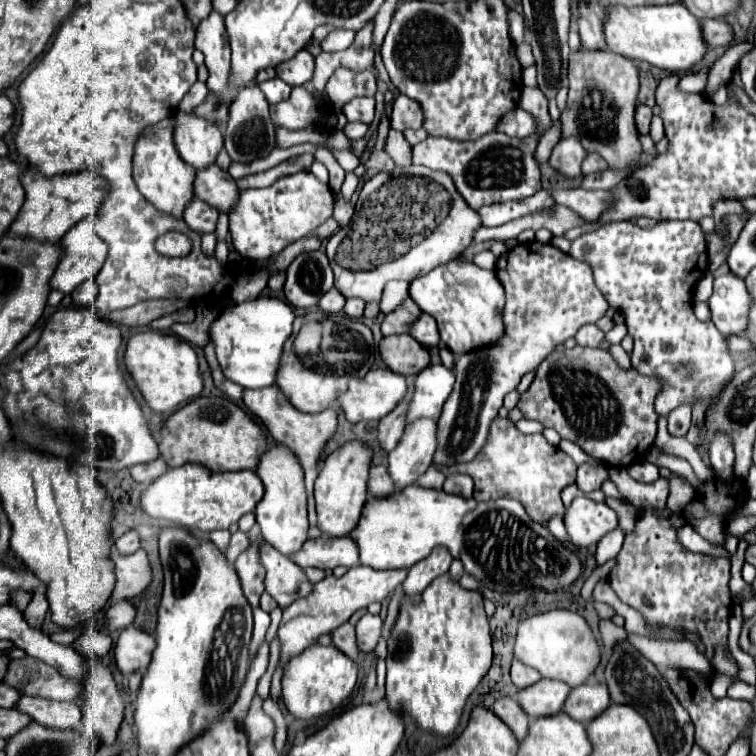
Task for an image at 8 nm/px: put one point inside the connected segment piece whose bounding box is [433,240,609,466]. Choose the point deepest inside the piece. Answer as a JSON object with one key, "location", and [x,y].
{"location":[550,295]}

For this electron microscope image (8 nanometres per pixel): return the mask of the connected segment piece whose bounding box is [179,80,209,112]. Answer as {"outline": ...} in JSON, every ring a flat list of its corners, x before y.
{"outline":[[195,82,193,86,191,86,191,90,185,94,185,98,181,100,181,104,179,104,179,110,195,110,199,104,203,104,205,102,205,98,207,98,207,94,209,94,209,90,207,90,207,86,205,86,205,82]]}

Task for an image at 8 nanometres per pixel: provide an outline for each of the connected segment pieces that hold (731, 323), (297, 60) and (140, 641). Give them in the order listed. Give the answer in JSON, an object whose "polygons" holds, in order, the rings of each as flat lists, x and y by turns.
{"polygons":[[[733,272,715,278,713,294,707,304,711,310,711,320,723,332,723,336,741,334,745,330,749,294,745,282]],[[301,50,301,52,297,52,297,56,293,60,279,64,275,68,275,72,289,86,303,86,313,78,315,58,307,50]],[[133,626,125,628,115,642,115,664,127,676,135,670,145,670,151,662,155,638]]]}

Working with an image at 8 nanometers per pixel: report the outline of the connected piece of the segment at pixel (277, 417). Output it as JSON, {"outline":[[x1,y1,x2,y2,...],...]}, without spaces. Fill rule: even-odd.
{"outline":[[269,386,269,388,261,388,261,390,245,390,243,402,267,426,267,430,279,444,289,446,297,454,297,458,305,470,305,488,307,488,307,498,309,498,309,524,315,526,317,520,315,520,315,502,313,502,313,482,319,474,317,458,319,458,325,442,333,436,333,432,337,428,337,412,333,408,327,408,325,412,319,412,319,414,303,414,285,398,281,388,277,388,277,386]]}

